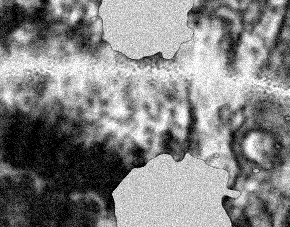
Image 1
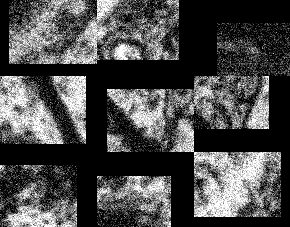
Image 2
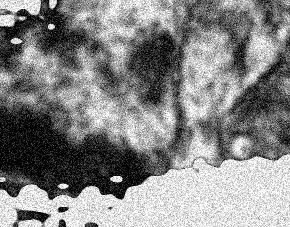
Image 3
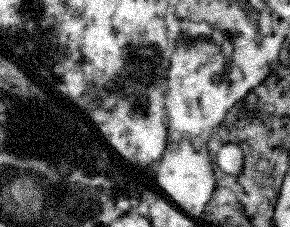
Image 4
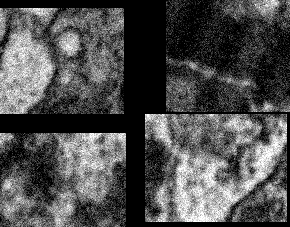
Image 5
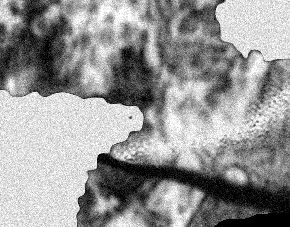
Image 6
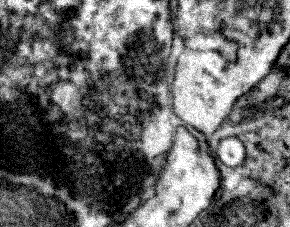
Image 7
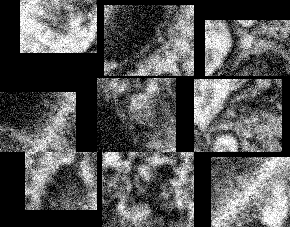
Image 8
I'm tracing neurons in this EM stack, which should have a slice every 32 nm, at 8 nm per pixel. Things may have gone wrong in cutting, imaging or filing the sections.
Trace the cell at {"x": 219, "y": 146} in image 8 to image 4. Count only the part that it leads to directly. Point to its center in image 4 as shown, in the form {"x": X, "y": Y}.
{"x": 230, "y": 158}

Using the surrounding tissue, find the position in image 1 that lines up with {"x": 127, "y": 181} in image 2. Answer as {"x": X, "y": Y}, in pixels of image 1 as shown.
{"x": 49, "y": 81}

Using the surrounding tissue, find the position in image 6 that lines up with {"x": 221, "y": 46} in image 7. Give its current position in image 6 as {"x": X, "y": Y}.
{"x": 208, "y": 72}

